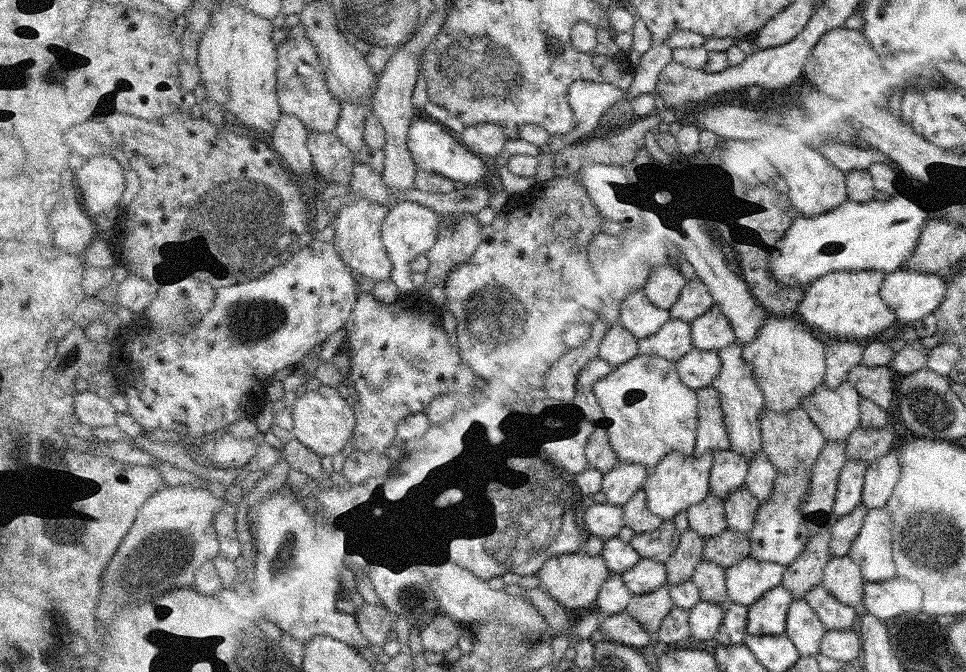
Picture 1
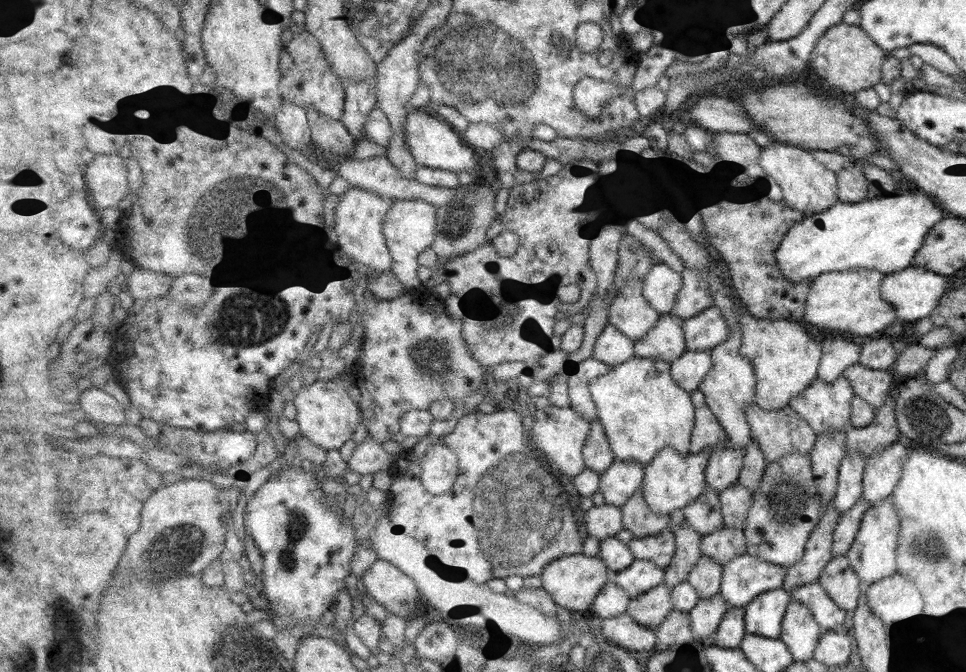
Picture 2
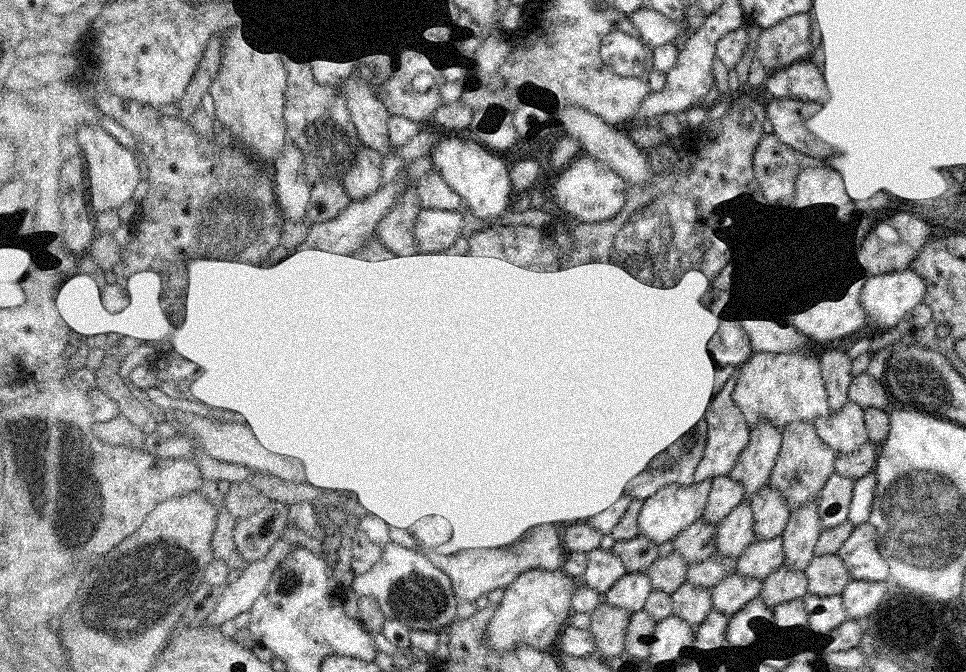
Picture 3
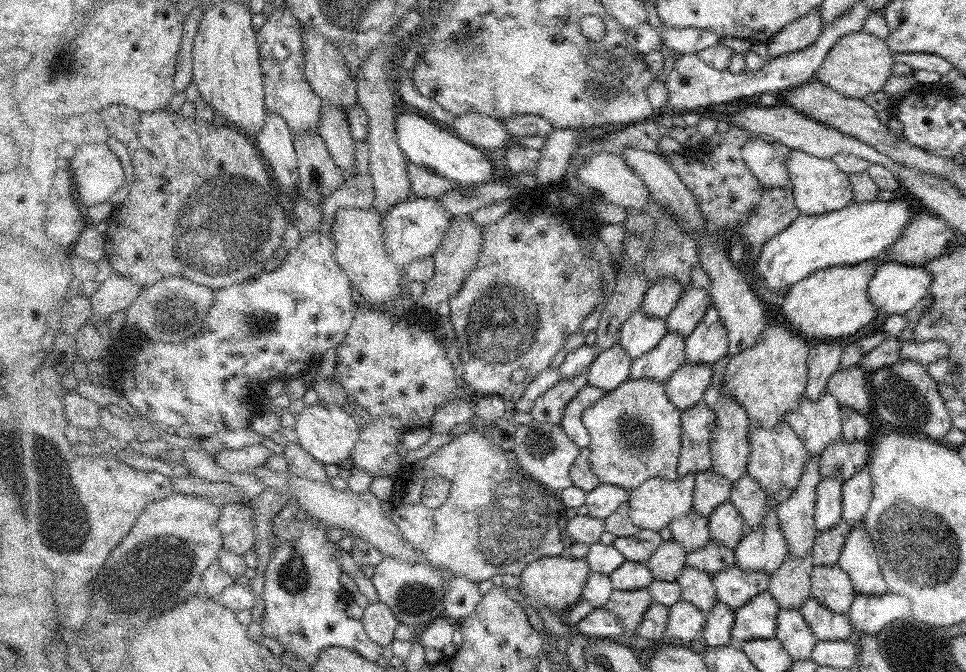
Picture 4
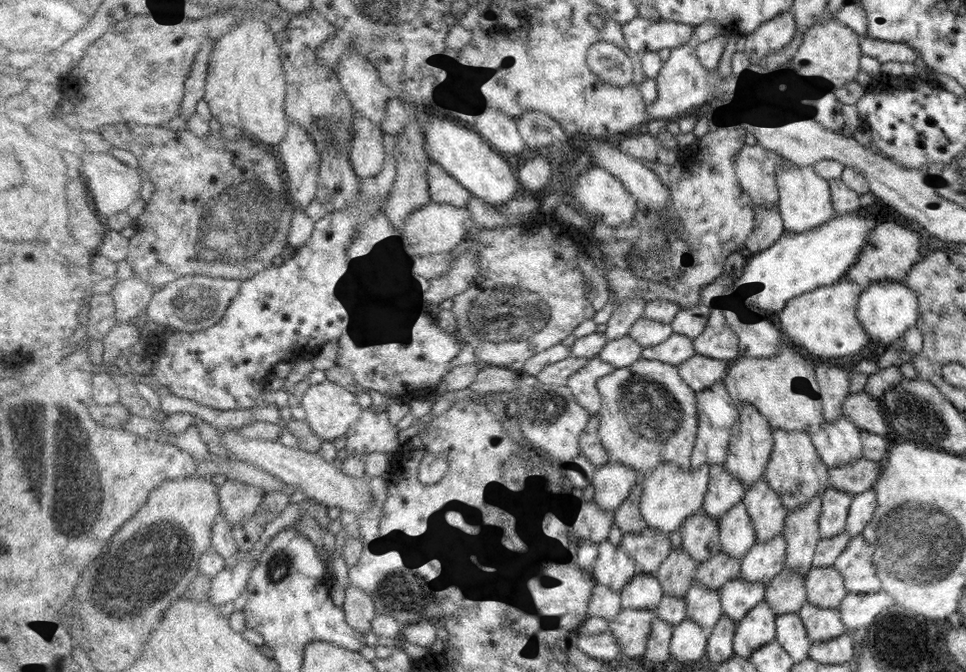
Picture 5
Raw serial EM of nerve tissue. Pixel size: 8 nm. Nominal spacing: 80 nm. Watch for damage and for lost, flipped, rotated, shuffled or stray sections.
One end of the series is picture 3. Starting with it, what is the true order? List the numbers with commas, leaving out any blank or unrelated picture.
3, 5, 4, 1, 2

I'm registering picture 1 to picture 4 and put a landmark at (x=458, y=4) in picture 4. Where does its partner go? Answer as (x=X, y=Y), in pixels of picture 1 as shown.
(x=473, y=15)

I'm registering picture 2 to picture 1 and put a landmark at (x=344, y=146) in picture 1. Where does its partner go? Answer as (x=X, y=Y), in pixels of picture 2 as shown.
(x=349, y=142)

